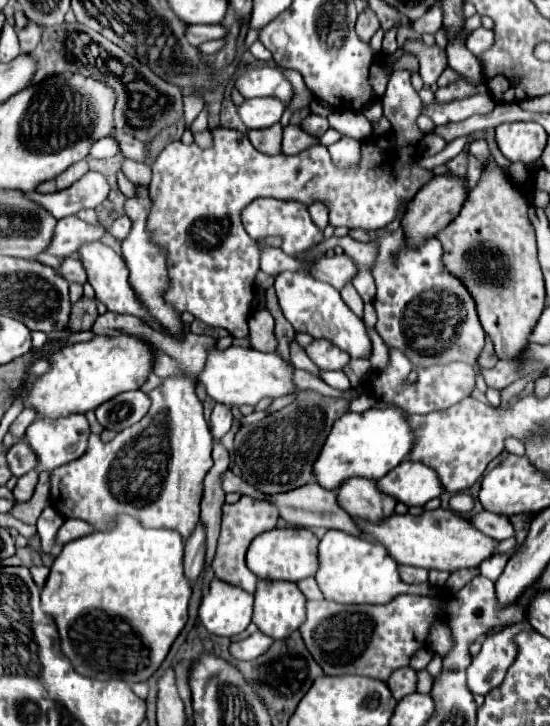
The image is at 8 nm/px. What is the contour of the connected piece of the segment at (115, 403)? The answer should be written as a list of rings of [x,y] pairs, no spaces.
[[[130,390],[100,404],[96,408],[96,418],[106,430],[120,432],[140,422],[146,416],[148,408],[150,408],[148,394],[142,390]]]

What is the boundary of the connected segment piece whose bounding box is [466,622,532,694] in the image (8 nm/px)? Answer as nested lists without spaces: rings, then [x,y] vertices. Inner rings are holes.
[[[528,622],[512,624],[502,632],[486,636],[480,654],[474,656],[472,664],[466,670],[468,688],[472,694],[486,694],[502,684],[506,670],[516,658],[518,644],[514,642],[514,638],[520,632],[532,632],[530,624]]]

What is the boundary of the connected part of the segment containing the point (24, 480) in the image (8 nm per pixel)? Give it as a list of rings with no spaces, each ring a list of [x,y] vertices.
[[[33,470],[18,478],[16,486],[12,491],[15,501],[27,502],[34,492],[36,482],[38,482],[38,474]]]

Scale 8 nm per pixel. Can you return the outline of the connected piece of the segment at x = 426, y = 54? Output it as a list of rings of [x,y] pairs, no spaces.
[[[406,40],[402,50],[408,52],[408,54],[414,54],[418,58],[418,62],[420,62],[420,76],[422,76],[426,86],[436,84],[438,76],[448,66],[446,52],[440,50],[436,44],[434,46],[426,46],[422,40]]]

